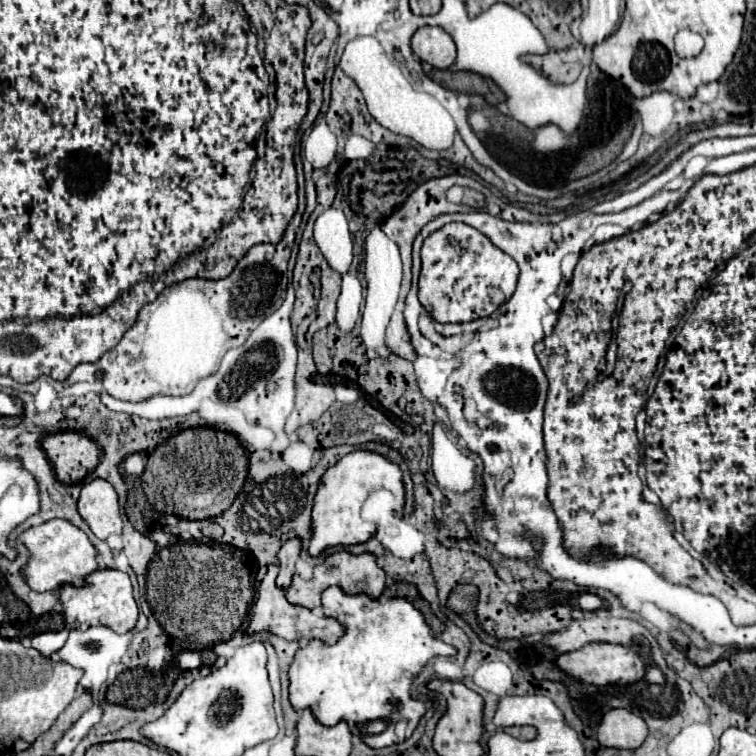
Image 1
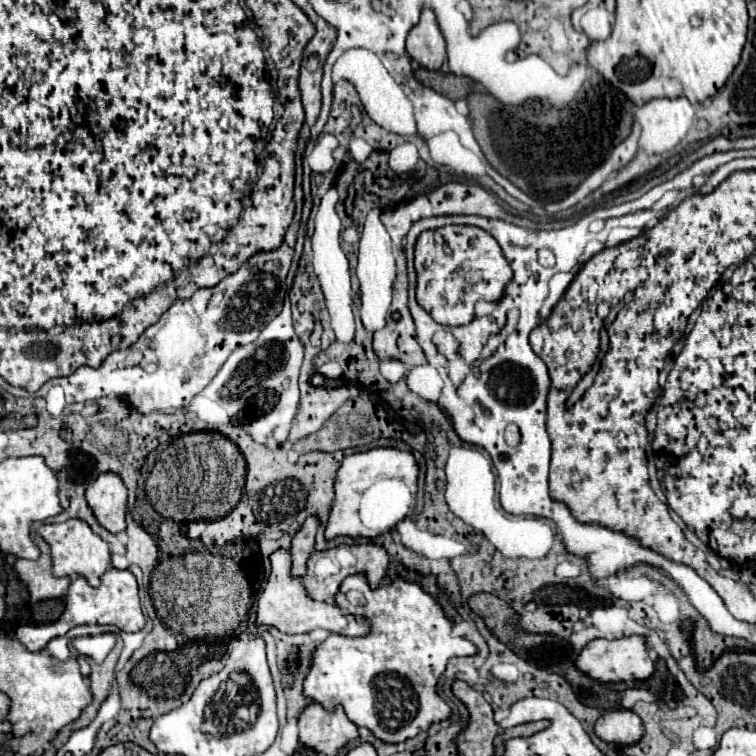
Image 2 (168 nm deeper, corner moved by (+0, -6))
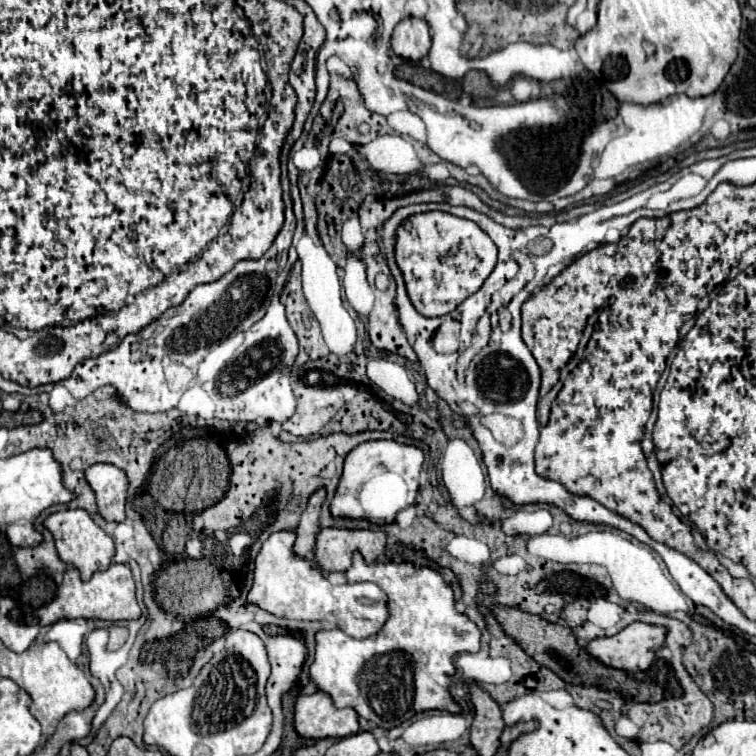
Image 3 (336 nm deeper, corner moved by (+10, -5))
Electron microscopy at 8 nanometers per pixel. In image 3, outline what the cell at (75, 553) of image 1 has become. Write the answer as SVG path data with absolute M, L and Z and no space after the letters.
M63 510L63 512L55 512L49 518L43 520L43 526L53 534L55 540L55 548L59 558L65 564L75 566L81 572L81 580L87 582L93 572L97 570L107 570L111 564L111 558L115 554L115 546L113 540L89 518L89 514L85 510Z

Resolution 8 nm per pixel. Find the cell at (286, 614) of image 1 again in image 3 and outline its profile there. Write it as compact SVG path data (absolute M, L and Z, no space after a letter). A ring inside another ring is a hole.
M275 532L269 536L261 552L257 554L255 582L247 596L247 602L279 618L333 622L353 638L367 638L371 634L377 634L387 618L385 592L371 582L331 586L315 562L301 560L293 554L293 542L293 532ZM357 598L377 598L377 604L361 604Z

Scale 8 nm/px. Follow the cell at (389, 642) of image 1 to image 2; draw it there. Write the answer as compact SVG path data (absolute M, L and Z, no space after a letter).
M349 575L337 593L335 603L353 613L363 615L371 621L371 631L365 637L345 637L329 635L313 653L311 669L303 683L305 695L321 703L325 709L335 709L339 703L345 709L345 715L357 725L373 731L375 737L387 743L399 743L409 737L415 737L419 731L427 731L431 723L439 723L451 717L451 707L437 695L437 681L445 671L445 665L451 657L477 655L477 647L467 637L453 637L453 621L445 615L437 597L423 591L421 585L397 577L377 589L371 589L365 575Z

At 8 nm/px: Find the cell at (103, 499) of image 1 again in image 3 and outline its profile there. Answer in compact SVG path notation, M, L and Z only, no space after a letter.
M93 464L85 470L85 480L95 492L99 514L107 522L123 522L127 496L125 472L113 464Z

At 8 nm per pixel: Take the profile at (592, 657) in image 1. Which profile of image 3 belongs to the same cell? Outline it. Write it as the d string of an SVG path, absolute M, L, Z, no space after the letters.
M633 622L611 638L591 640L585 650L609 668L635 674L647 670L653 664L655 650L661 648L663 640L665 640L663 628L643 622Z

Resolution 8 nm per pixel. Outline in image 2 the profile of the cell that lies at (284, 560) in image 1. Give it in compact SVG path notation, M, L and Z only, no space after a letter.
M309 515L293 537L291 553L293 553L293 575L295 577L303 577L307 573L307 561L311 553L315 551L317 527L319 527L319 519L315 519L315 515Z

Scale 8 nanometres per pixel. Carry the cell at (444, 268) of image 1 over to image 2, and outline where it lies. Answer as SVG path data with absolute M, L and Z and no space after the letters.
M447 225L435 231L423 231L415 245L415 269L417 269L417 301L419 305L441 325L467 325L475 319L473 307L479 299L499 301L505 285L513 277L509 261L505 259L499 243L483 229L475 225Z

